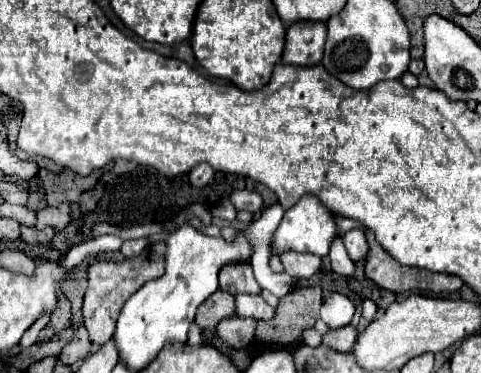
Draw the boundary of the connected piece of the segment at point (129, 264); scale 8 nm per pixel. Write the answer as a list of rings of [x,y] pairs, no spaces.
[[[146,247],[138,257],[124,259],[122,263],[114,261],[92,261],[88,265],[88,289],[84,295],[84,327],[90,333],[90,341],[96,345],[106,343],[116,327],[118,313],[126,299],[134,295],[146,281],[158,279],[164,273],[164,259]]]

